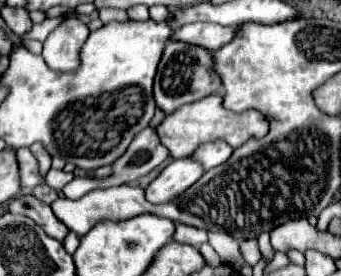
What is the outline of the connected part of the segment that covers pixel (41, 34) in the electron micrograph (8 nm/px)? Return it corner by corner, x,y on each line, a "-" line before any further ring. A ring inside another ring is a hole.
60,16
57,18
46,18
42,23
34,24
32,30
26,34
24,37
20,37
20,43
24,41
24,39
36,39
40,42
44,42
48,35
60,25
64,16

